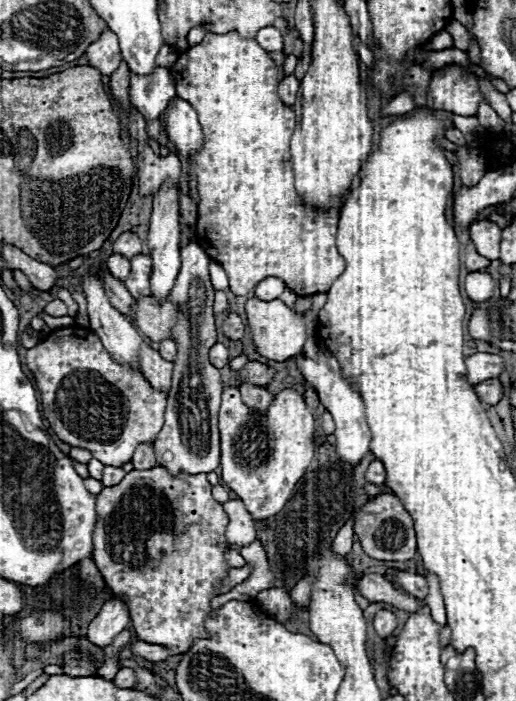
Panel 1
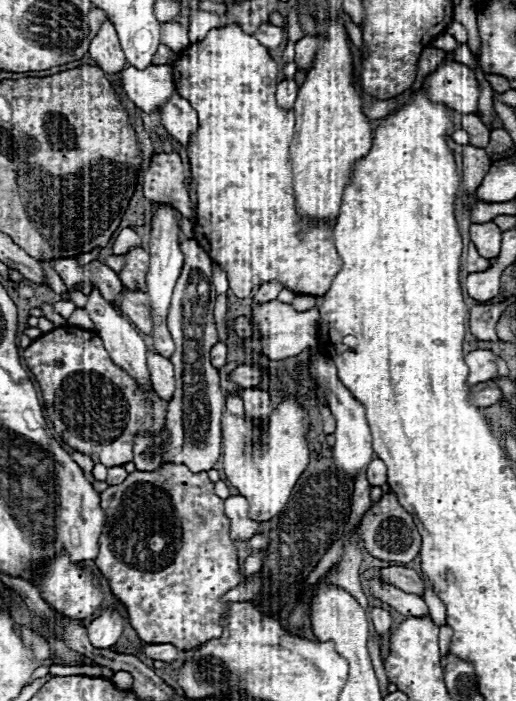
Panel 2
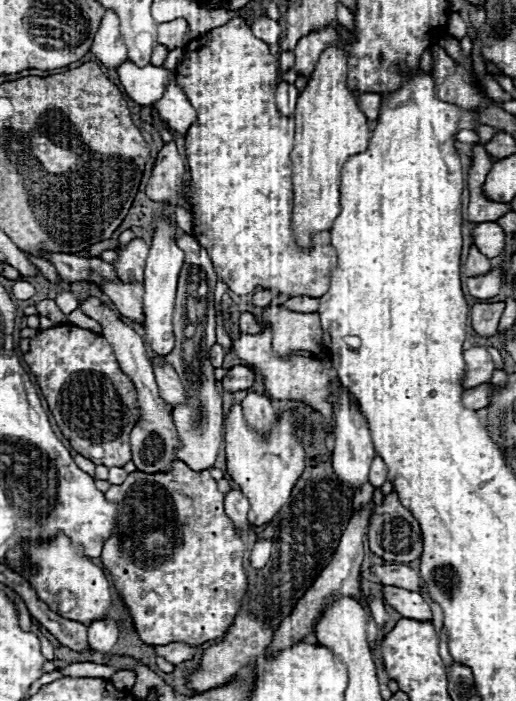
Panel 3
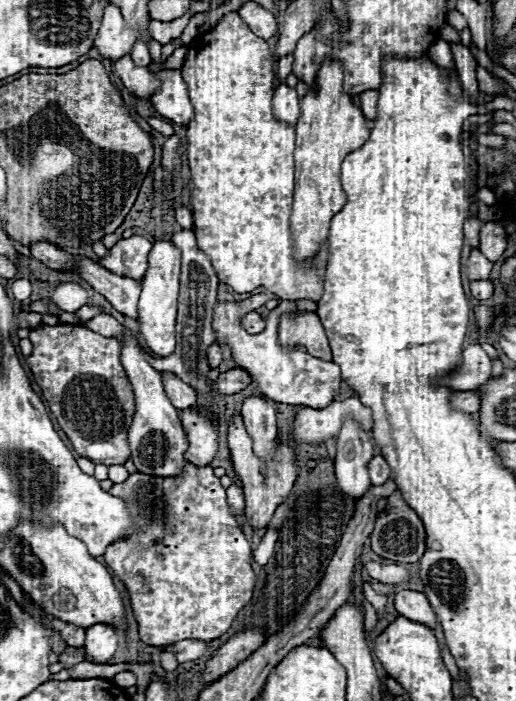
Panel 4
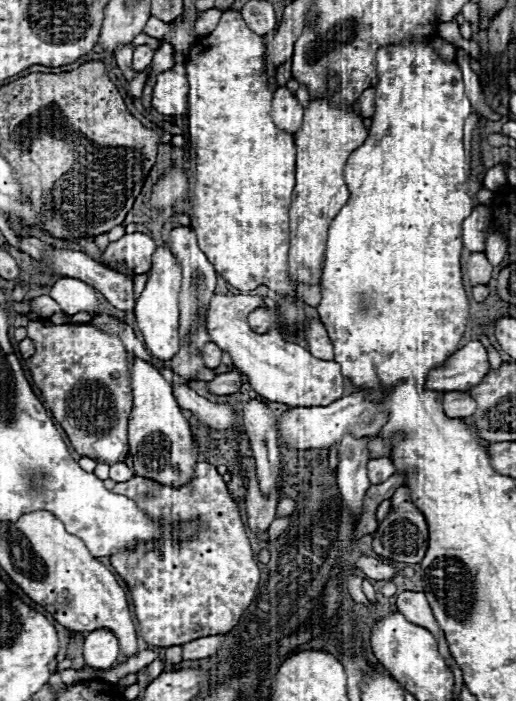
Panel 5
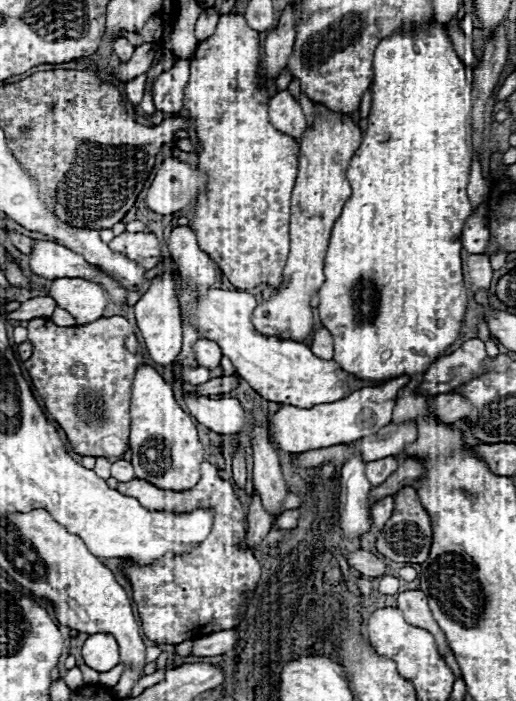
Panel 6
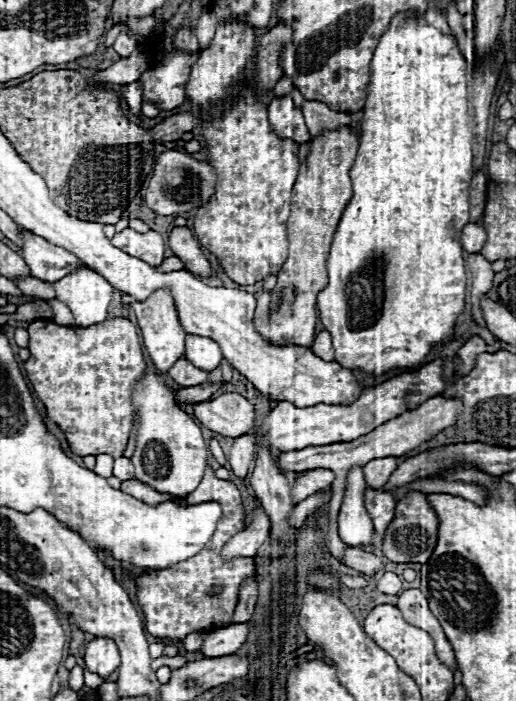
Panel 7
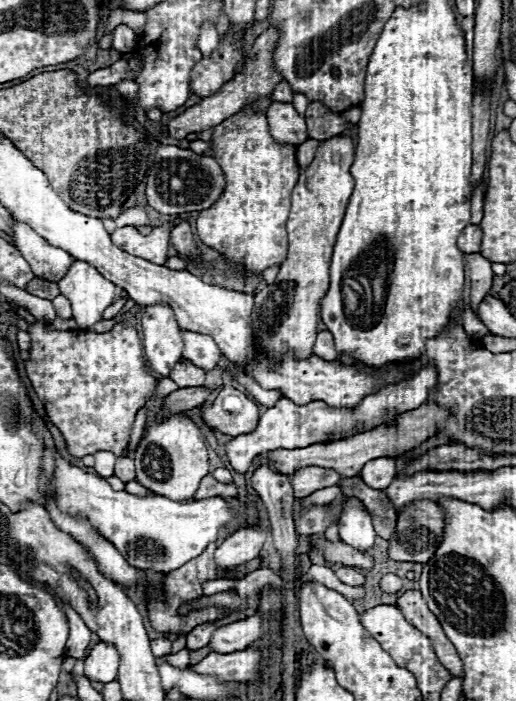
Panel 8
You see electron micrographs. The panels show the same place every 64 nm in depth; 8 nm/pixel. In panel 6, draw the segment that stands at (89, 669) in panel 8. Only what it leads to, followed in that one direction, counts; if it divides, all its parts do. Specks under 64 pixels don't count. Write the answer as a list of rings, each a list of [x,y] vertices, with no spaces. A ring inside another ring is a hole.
[[[92,634],[82,648],[82,658],[84,662],[96,670],[96,672],[108,672],[118,660],[118,644],[110,634]]]

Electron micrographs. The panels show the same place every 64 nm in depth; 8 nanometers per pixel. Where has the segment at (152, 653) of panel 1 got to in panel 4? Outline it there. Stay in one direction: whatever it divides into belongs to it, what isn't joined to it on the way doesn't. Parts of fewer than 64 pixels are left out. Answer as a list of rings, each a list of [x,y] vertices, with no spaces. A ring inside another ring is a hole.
[[[184,640],[184,642],[176,642],[172,646],[166,646],[166,650],[176,652],[178,662],[188,662],[188,660],[198,660],[198,658],[206,656],[206,652],[210,652],[210,642]]]

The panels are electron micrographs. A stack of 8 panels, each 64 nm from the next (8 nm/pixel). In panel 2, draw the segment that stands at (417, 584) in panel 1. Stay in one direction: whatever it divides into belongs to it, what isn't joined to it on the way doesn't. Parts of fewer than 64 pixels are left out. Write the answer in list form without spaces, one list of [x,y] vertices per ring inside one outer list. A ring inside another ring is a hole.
[[[388,566],[380,570],[380,578],[404,592],[410,594],[422,594],[424,592],[424,580],[422,576],[406,566]]]

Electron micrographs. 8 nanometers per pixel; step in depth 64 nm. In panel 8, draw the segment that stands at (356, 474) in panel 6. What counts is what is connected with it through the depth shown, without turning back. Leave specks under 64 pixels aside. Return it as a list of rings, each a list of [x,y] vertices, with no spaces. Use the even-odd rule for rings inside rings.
[[[348,498],[348,510],[340,516],[338,522],[340,540],[360,552],[368,552],[374,546],[376,532],[372,528],[370,514],[364,510],[358,498]]]

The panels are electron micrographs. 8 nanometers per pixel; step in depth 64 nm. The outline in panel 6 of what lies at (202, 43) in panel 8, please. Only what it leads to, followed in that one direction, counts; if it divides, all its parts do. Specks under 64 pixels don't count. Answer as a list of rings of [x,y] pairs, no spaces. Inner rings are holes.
[[[212,8],[204,10],[196,22],[196,38],[200,42],[208,40],[212,34],[214,34],[214,28],[216,28],[216,22],[218,22],[218,12],[214,12]]]

